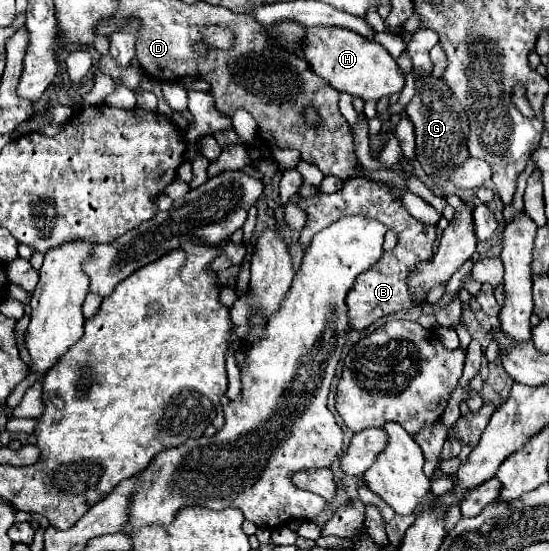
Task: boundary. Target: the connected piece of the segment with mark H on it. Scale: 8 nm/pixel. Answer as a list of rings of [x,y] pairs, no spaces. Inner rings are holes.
[[[310,27],[310,33],[306,33],[306,43],[308,47],[304,57],[308,59],[312,71],[338,91],[346,91],[362,101],[380,101],[382,97],[398,95],[404,89],[406,77],[400,71],[398,61],[372,39],[366,41],[348,29]]]

